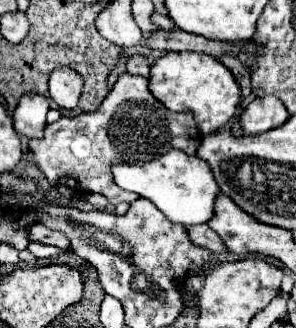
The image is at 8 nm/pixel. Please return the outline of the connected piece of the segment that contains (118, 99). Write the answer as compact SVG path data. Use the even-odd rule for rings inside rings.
M124 73L118 77L98 111L72 119L60 117L56 123L46 125L42 139L30 139L30 149L34 149L38 169L52 185L62 185L64 179L64 185L74 191L100 193L110 201L110 205L118 205L122 201L134 203L138 195L122 191L114 183L110 163L154 159L160 153L174 149L176 143L184 153L196 155L200 137L202 135L190 113L168 111L150 95L146 77Z

